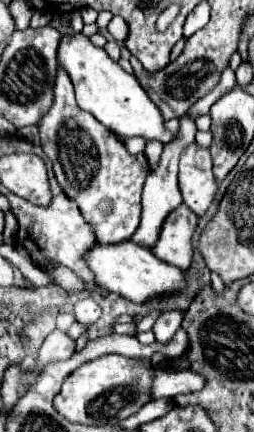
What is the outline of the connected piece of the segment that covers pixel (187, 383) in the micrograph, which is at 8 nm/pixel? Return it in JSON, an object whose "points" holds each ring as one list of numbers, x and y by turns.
{"points":[[156,369,156,379,152,385,152,397,154,399,172,399,174,395,200,391,204,387,204,379,194,371,166,371]]}

